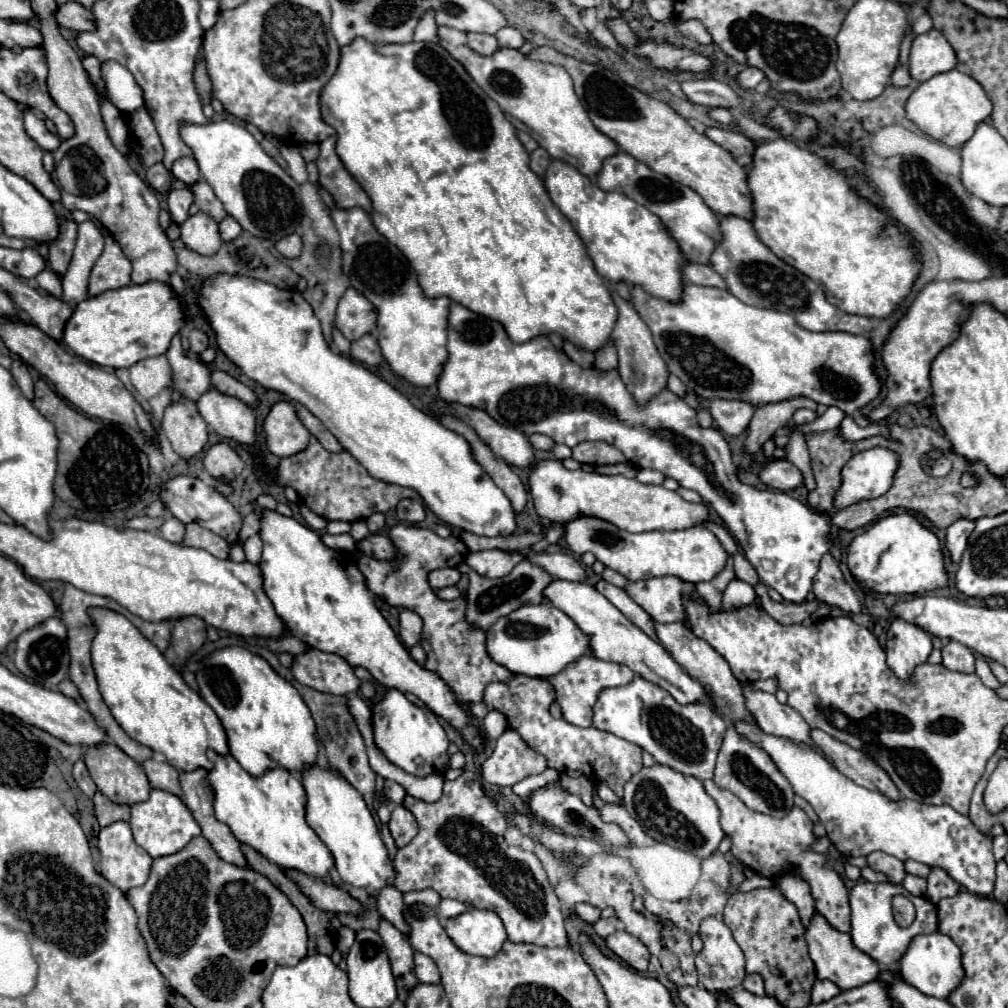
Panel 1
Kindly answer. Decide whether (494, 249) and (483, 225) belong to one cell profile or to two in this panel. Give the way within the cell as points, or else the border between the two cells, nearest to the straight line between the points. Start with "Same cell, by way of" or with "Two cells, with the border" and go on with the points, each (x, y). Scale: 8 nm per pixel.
Same cell, by way of (492, 245), (471, 235)

